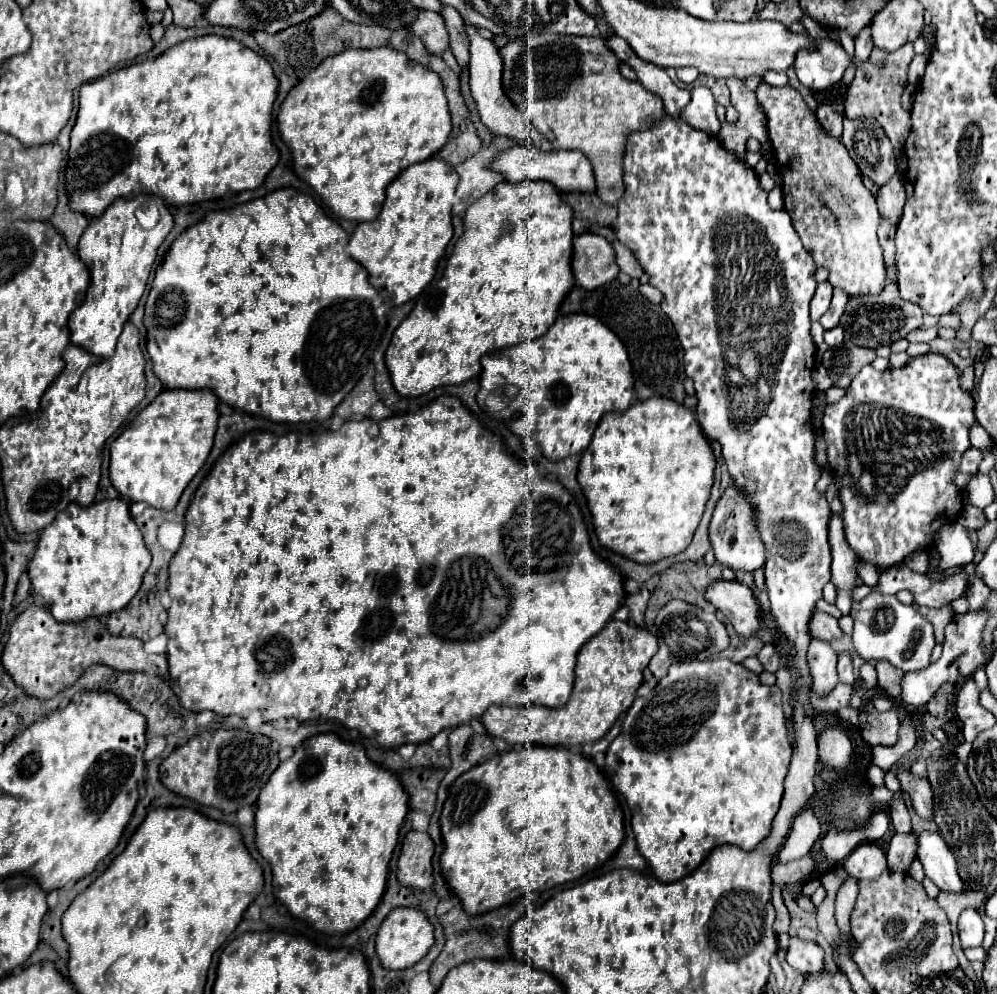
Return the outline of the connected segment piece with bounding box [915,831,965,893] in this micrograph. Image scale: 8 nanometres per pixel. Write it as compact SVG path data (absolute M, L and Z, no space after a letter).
M919 831L917 837L917 859L923 863L925 875L941 889L961 893L965 885L957 875L957 863L947 843L937 831Z

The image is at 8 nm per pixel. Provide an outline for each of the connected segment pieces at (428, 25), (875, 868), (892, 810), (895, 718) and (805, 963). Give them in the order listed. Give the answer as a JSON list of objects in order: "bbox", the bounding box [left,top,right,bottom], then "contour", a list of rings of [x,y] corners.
[{"bbox":[411,11,449,57],"contour":[[[421,11],[417,21],[413,21],[411,31],[423,41],[431,55],[441,57],[449,49],[449,33],[445,29],[445,21],[439,13]]]},{"bbox":[843,843,887,879],"contour":[[[863,843],[849,853],[843,869],[855,879],[877,879],[887,869],[887,859],[877,845]]]},{"bbox":[889,797,911,833],"contour":[[[895,797],[889,801],[889,819],[897,833],[911,833],[911,815],[903,797]]]},{"bbox":[861,699,899,747],"contour":[[[865,699],[863,701],[863,709],[867,713],[867,721],[865,725],[861,727],[861,735],[863,739],[875,747],[875,745],[895,745],[897,743],[897,731],[899,731],[899,711],[897,707],[895,709],[889,709],[885,713],[877,711],[871,703],[871,699]]]},{"bbox":[787,937,825,975],"contour":[[[791,937],[787,947],[787,963],[803,975],[813,971],[823,971],[825,967],[823,949],[813,941],[801,941],[799,937]]]}]

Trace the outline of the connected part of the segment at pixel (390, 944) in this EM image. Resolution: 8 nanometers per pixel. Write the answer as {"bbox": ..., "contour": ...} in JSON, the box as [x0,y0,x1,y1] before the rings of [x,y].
{"bbox":[375,907,433,969],"contour":[[[401,907],[393,909],[379,927],[375,939],[375,951],[385,969],[407,969],[425,957],[429,947],[433,945],[433,925],[421,909]]]}

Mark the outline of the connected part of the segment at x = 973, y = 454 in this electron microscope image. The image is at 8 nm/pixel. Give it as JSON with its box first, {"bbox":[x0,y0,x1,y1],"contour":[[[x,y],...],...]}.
{"bbox":[959,447,981,473],"contour":[[[969,447],[963,457],[961,457],[961,463],[959,463],[959,471],[963,473],[977,473],[977,465],[981,461],[981,451],[975,449],[975,447]]]}

